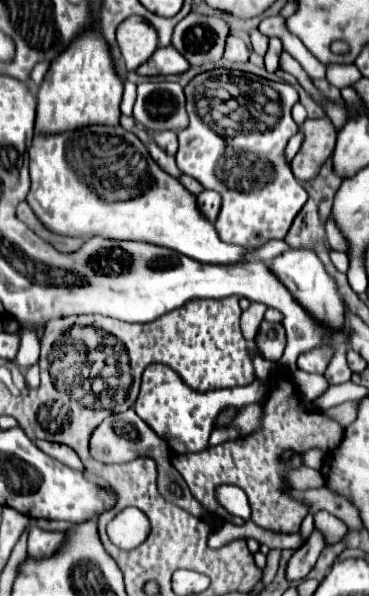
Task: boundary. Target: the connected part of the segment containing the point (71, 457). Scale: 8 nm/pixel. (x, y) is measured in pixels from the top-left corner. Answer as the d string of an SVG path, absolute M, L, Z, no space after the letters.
M37 441L37 447L41 451L45 451L47 455L55 457L57 461L65 463L67 467L71 469L79 469L79 471L85 471L85 465L81 463L79 455L69 447L69 445L59 445L59 443L49 443L49 441Z

